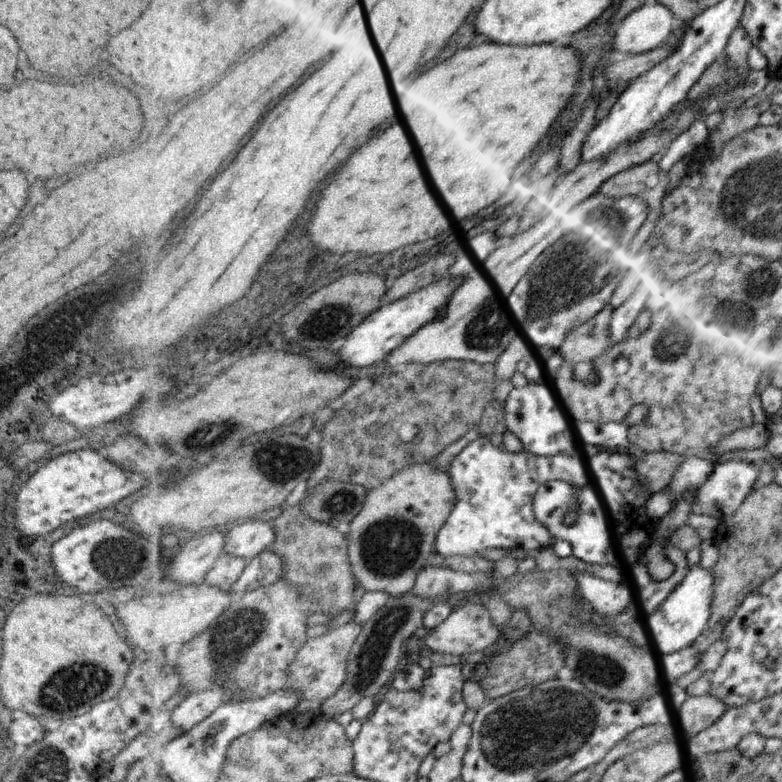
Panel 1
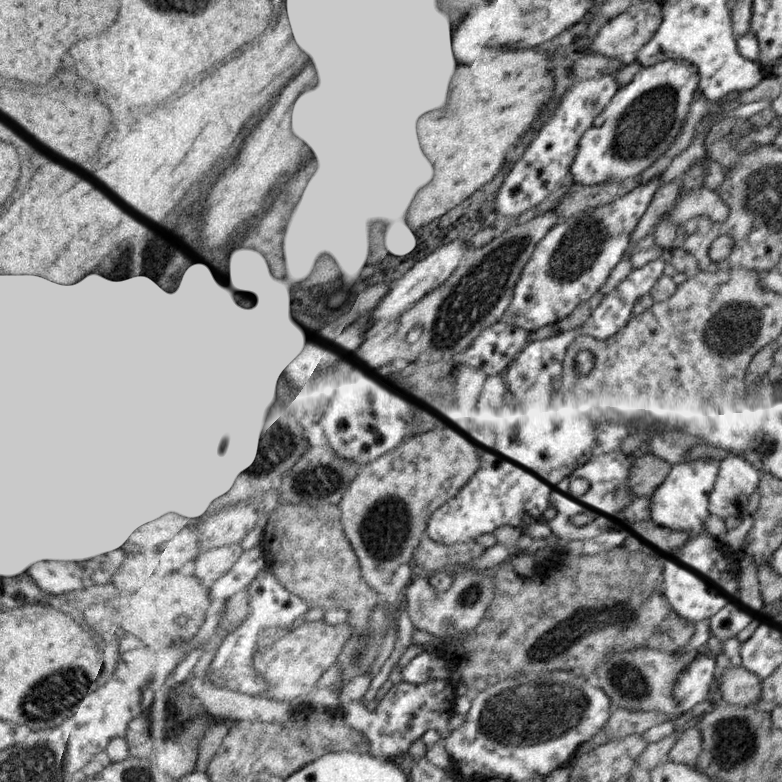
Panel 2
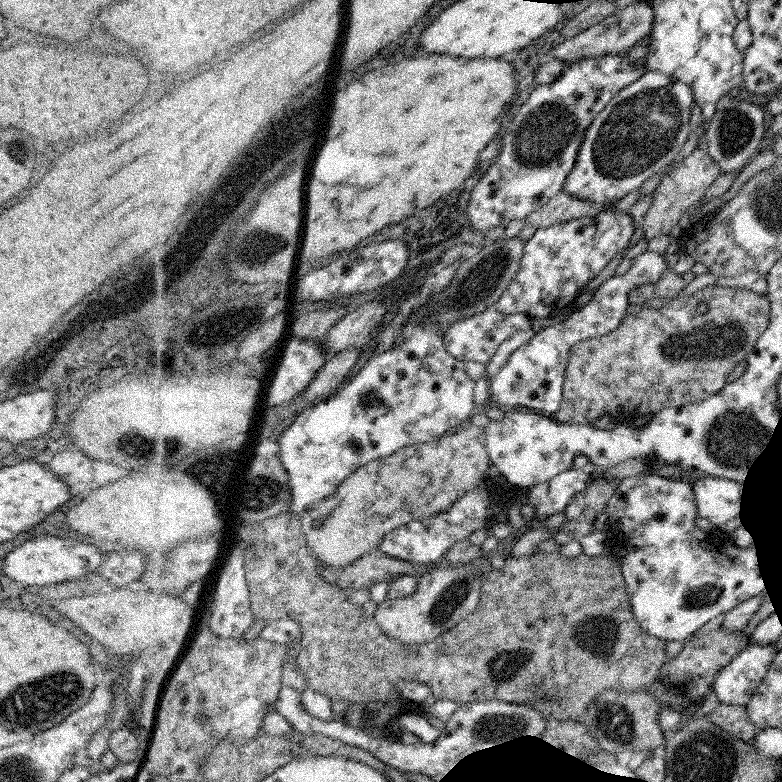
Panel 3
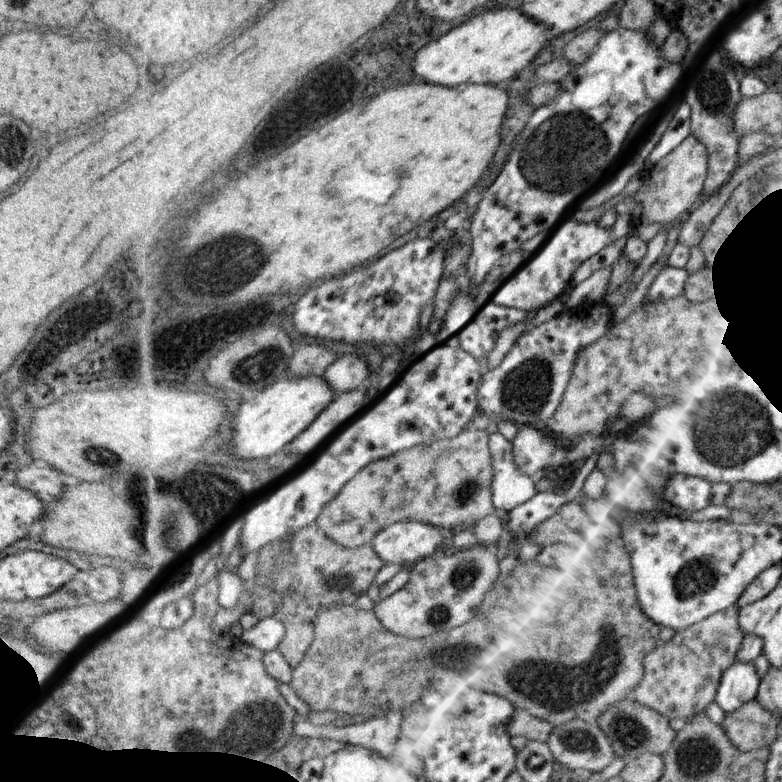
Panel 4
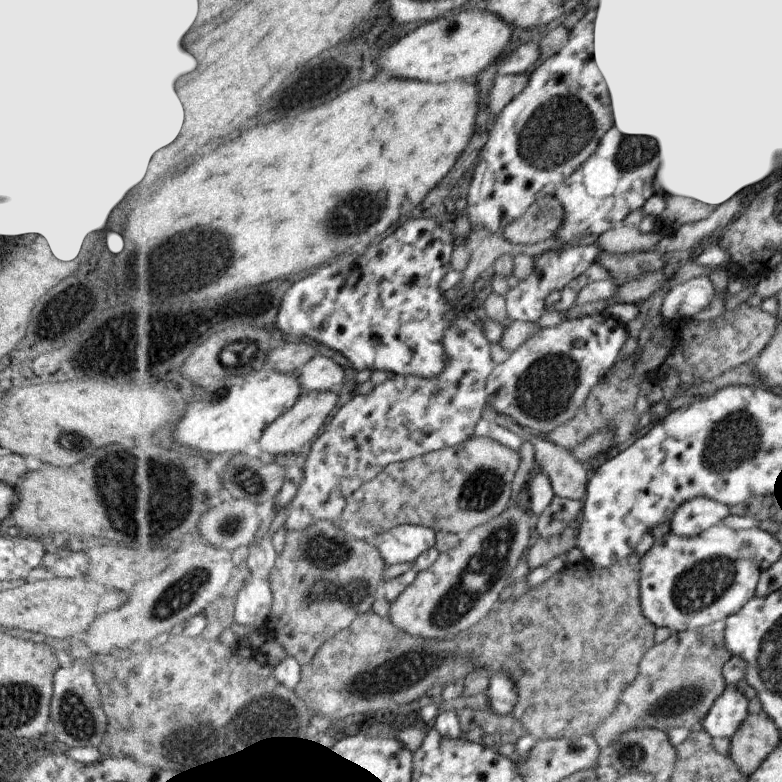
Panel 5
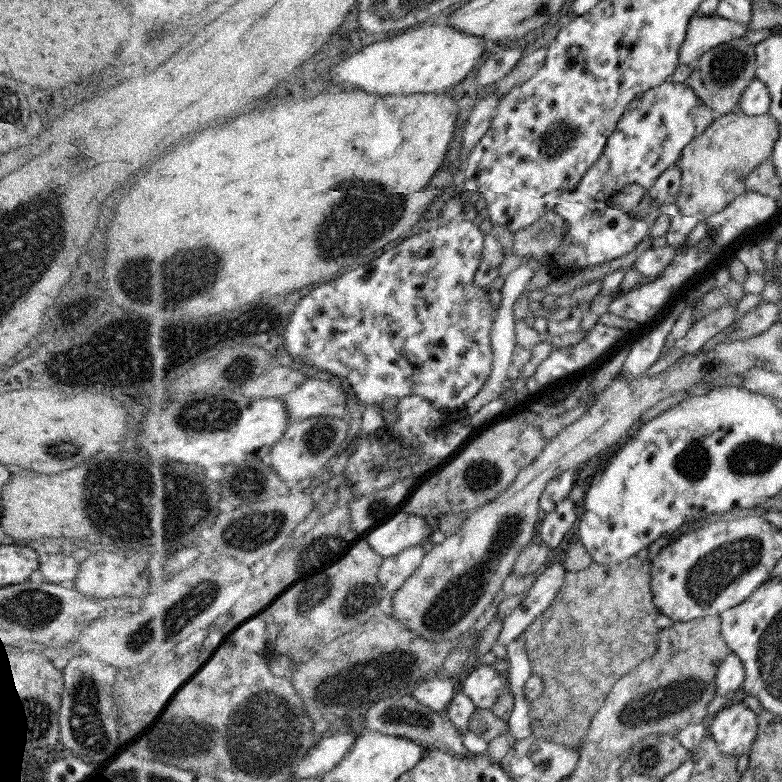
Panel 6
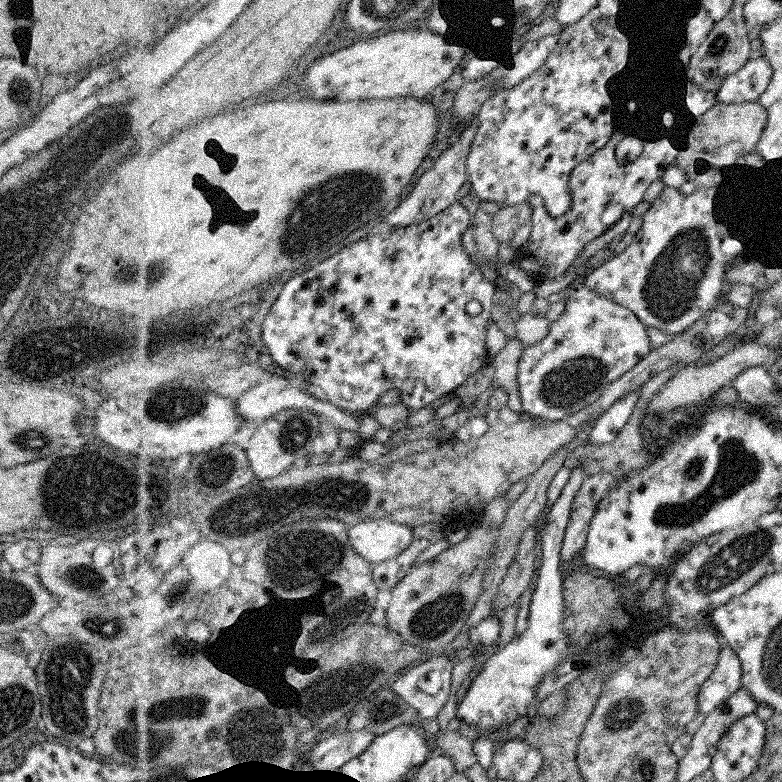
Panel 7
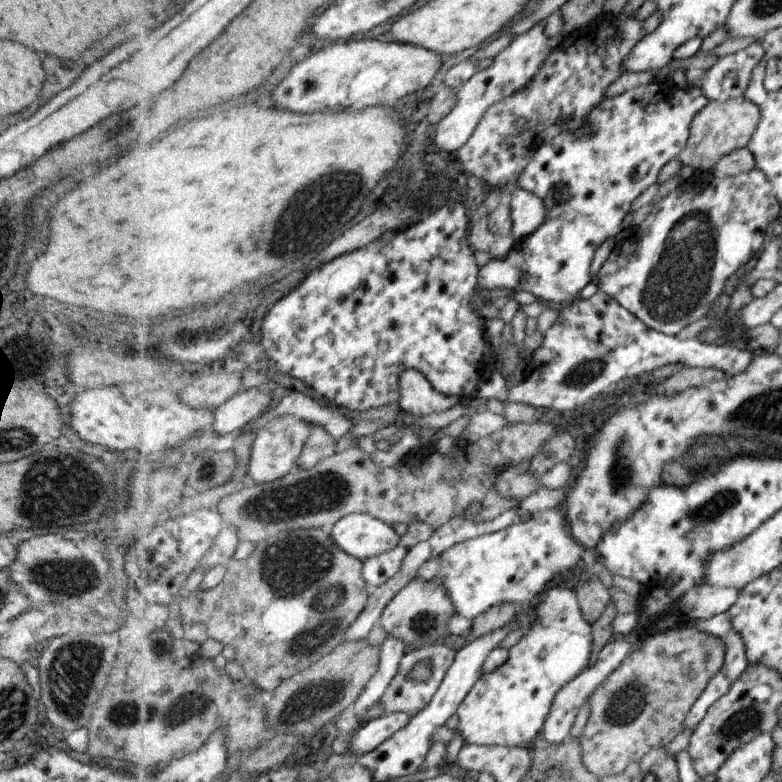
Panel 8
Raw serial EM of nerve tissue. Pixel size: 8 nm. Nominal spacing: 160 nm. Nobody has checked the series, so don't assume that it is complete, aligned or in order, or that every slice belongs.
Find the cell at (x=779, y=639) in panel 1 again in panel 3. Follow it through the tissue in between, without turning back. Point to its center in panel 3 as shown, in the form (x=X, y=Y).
(x=737, y=685)

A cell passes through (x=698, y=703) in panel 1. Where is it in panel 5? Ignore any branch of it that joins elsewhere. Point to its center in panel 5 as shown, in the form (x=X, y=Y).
(x=759, y=736)

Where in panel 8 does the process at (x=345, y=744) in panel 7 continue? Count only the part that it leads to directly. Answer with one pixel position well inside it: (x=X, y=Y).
(x=370, y=737)

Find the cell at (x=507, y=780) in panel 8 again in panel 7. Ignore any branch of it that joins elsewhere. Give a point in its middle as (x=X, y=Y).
(x=516, y=761)

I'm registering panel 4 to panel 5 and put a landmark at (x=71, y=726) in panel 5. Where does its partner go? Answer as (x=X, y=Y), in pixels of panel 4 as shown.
(x=50, y=714)

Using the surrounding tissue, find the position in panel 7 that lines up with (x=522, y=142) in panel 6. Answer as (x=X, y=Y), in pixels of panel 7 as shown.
(x=524, y=135)

